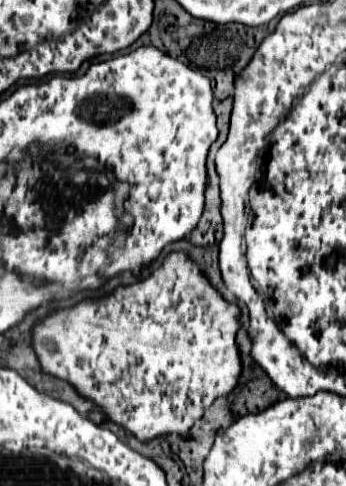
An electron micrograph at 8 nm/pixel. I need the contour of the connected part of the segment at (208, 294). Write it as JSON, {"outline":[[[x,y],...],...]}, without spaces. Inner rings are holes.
{"outline":[[[172,252],[165,259],[161,267],[155,270],[151,276],[145,279],[146,282],[134,284],[134,286],[118,286],[114,294],[102,300],[84,300],[76,304],[74,308],[58,310],[50,314],[46,320],[42,320],[34,328],[34,350],[38,354],[38,360],[44,368],[44,372],[54,374],[66,382],[70,382],[84,398],[90,398],[94,404],[98,404],[112,422],[124,426],[128,432],[132,432],[138,440],[150,440],[160,434],[184,434],[184,430],[190,430],[190,426],[204,414],[204,410],[222,394],[228,394],[238,380],[240,374],[240,356],[238,356],[238,346],[236,346],[236,332],[238,332],[238,306],[228,304],[202,276],[200,268],[186,258],[182,252]]]}

